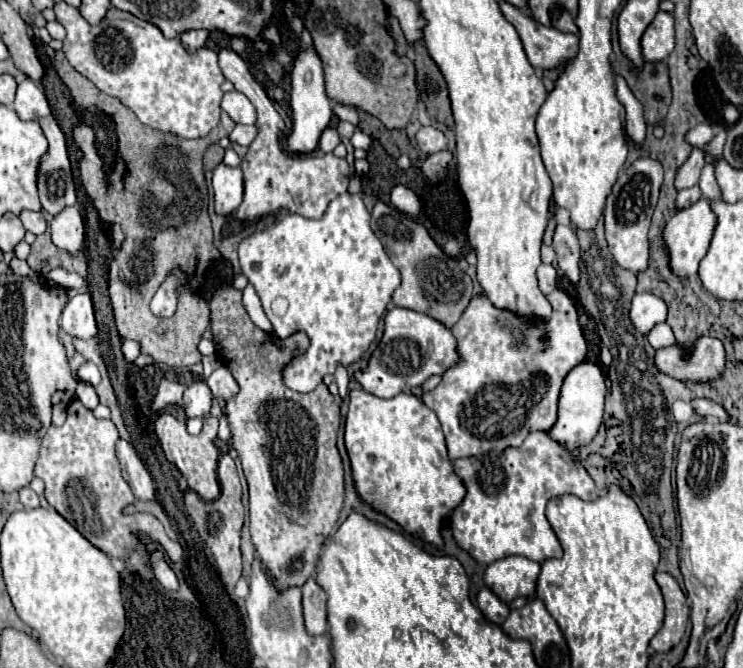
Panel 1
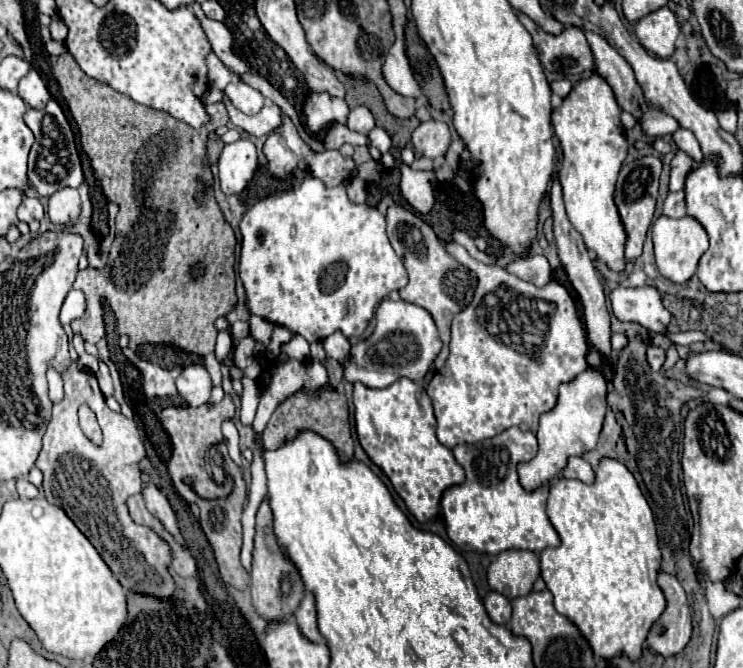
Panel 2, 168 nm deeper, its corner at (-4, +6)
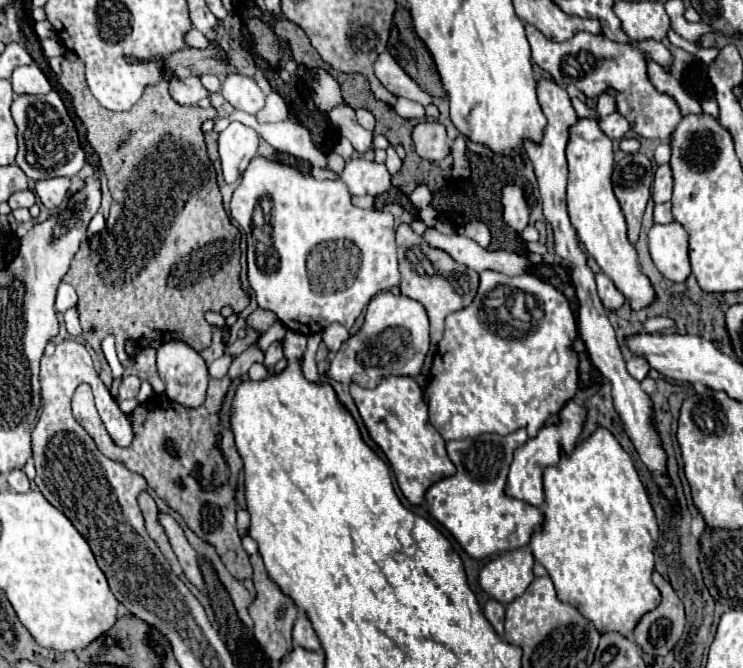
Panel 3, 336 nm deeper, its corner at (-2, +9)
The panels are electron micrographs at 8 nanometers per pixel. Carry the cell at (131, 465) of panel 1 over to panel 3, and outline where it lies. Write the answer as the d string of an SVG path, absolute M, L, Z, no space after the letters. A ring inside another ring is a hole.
M159 515L159 521L161 525L165 527L167 535L169 535L169 541L171 541L171 547L183 567L183 573L185 577L201 591L205 593L205 583L203 583L203 575L201 575L201 569L199 569L199 561L197 561L197 553L195 549L187 543L185 535L183 535L183 529L177 525L177 521L171 517L171 515Z

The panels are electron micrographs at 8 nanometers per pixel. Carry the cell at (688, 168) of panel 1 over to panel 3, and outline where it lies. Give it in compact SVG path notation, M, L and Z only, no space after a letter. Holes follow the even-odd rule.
M661 165L655 171L655 179L653 179L653 203L671 201L671 193L673 193L671 169L669 169L669 165Z

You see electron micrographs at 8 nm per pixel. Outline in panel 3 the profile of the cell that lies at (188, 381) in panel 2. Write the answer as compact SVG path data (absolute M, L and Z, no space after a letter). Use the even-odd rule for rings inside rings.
M167 341L157 349L157 371L165 381L165 395L183 407L199 407L207 391L207 365L183 341Z

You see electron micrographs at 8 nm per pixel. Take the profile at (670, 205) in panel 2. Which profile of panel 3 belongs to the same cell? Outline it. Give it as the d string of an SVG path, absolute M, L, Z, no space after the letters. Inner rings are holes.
M671 203L655 205L655 209L653 209L653 221L655 221L655 223L671 223L671 221L673 221Z

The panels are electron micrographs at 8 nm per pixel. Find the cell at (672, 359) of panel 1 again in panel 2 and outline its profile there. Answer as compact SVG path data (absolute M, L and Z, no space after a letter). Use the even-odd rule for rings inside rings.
M649 346L649 350L647 350L647 360L649 360L649 364L651 364L651 368L653 370L661 370L663 368L663 364L665 364L665 350L663 348L657 348L657 346Z

